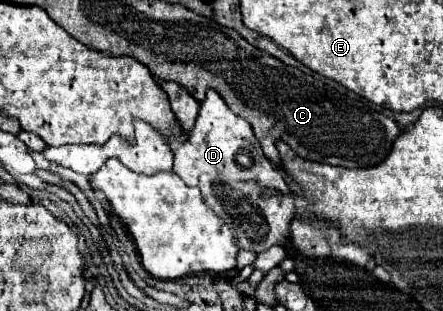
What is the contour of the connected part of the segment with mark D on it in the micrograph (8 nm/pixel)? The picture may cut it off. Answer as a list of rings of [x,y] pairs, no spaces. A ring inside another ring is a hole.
[[[208,89],[206,99],[200,103],[190,139],[174,149],[174,173],[184,179],[186,185],[202,191],[204,203],[232,229],[240,249],[260,253],[272,245],[288,243],[290,221],[296,207],[284,173],[266,159],[248,121],[234,115],[214,89]],[[262,187],[274,187],[280,195],[260,199]]]

